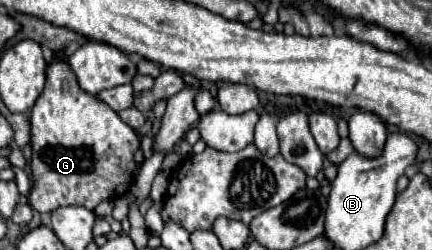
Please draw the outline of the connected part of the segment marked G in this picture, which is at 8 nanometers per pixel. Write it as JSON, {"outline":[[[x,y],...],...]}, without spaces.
{"outline":[[[58,56],[46,70],[46,88],[36,100],[32,114],[32,178],[34,186],[30,192],[30,206],[38,212],[54,212],[60,206],[84,206],[94,210],[102,200],[116,200],[124,196],[134,182],[134,152],[140,146],[136,132],[120,120],[120,116],[110,110],[96,96],[86,94],[78,88],[72,70]]]}

